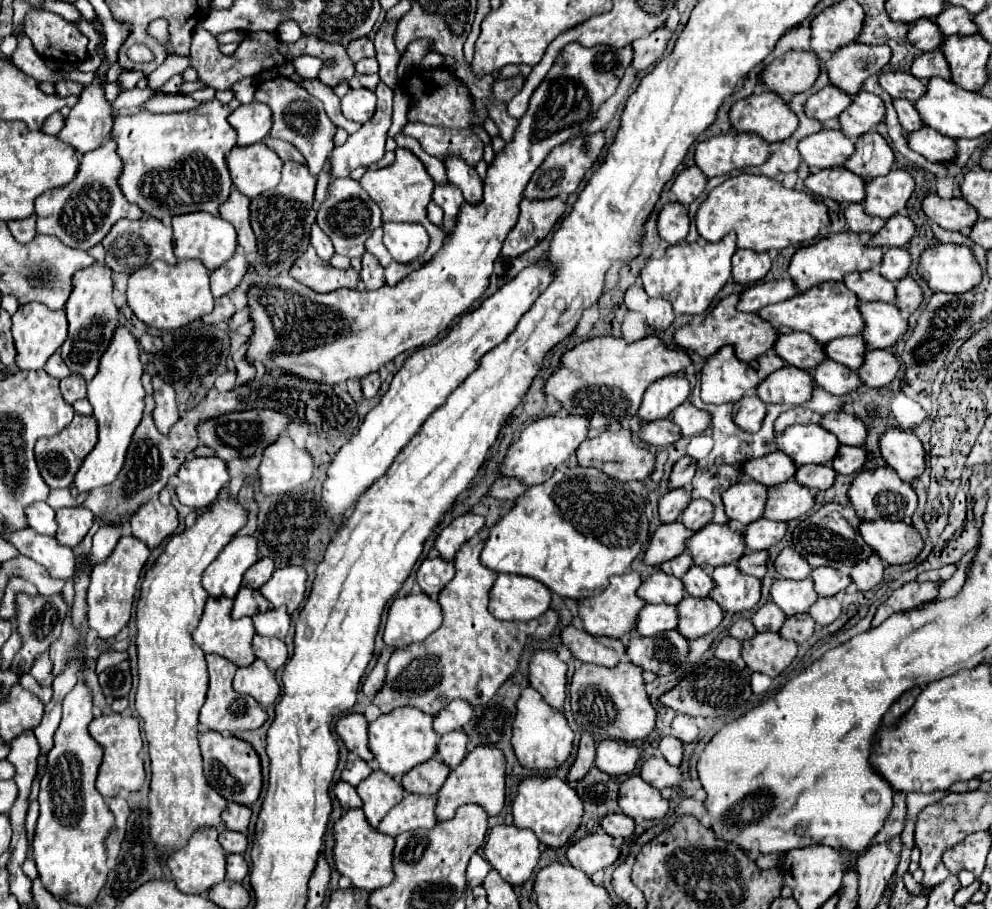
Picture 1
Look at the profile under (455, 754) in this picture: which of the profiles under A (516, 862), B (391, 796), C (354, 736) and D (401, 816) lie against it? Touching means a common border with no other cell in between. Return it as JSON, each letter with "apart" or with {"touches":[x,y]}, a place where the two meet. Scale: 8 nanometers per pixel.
{"A":"apart","B":"apart","C":"apart","D":"apart"}

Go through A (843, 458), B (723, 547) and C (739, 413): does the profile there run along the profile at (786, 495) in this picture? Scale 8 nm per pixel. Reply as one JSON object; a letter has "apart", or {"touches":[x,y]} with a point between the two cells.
{"A":"apart","B":"apart","C":"apart"}

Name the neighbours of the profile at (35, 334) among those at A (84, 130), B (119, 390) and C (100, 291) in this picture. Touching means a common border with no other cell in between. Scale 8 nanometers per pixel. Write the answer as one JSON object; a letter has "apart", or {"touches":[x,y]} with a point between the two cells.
{"A":"apart","B":"apart","C":{"touches":[68,328]}}

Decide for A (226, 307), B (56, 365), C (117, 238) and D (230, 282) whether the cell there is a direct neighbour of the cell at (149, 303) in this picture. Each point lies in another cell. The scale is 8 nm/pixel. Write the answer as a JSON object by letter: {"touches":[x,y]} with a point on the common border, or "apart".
{"A":{"touches":[210,310]},"B":"apart","C":{"touches":[152,262]},"D":{"touches":[209,286]}}

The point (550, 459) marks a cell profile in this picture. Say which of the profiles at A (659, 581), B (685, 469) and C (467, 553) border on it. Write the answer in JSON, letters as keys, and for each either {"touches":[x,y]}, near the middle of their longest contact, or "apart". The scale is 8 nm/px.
{"A":"apart","B":"apart","C":"apart"}

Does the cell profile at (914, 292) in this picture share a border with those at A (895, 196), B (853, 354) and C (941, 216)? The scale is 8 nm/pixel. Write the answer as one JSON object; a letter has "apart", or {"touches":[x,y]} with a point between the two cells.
{"A":"apart","B":"apart","C":"apart"}

